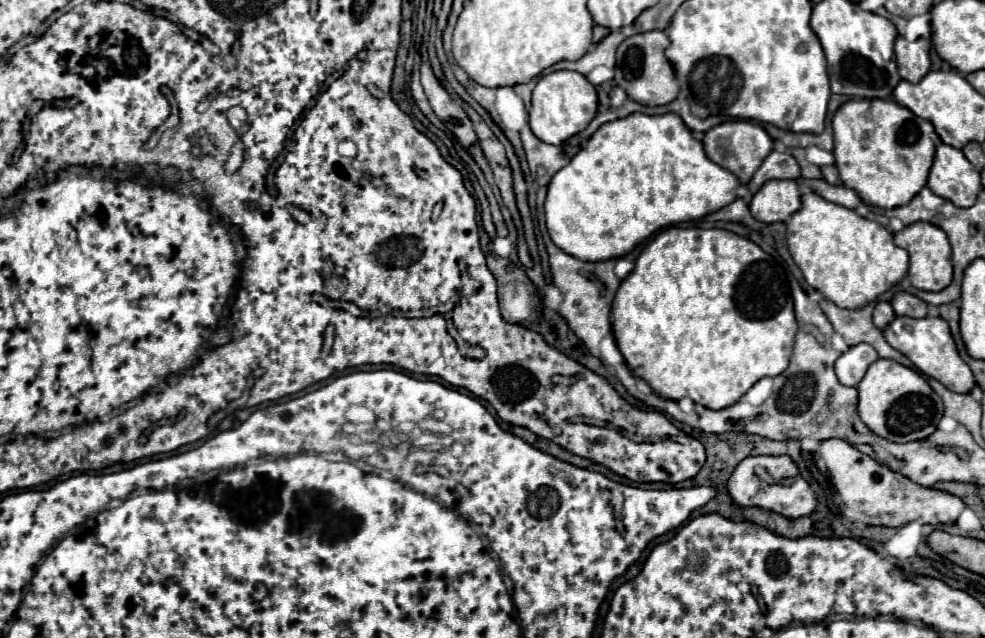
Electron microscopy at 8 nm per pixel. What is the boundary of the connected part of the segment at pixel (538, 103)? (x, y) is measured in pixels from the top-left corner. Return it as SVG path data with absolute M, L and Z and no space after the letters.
M559 70L543 76L533 90L533 106L529 110L529 124L533 134L545 144L563 144L567 138L583 132L597 114L597 90L579 72Z

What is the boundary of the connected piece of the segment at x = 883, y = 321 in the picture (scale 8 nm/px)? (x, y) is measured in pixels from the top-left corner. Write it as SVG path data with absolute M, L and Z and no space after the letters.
M879 302L877 306L875 306L875 312L873 312L873 322L875 322L875 326L877 328L885 328L891 320L895 318L895 310L891 308L891 304L889 302Z

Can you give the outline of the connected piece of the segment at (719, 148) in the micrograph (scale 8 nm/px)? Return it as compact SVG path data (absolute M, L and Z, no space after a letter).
M729 120L729 122L723 122L715 128L711 128L709 132L705 132L703 146L705 146L707 156L715 164L727 168L743 184L747 184L751 180L751 176L755 174L755 170L761 166L761 162L767 158L767 154L773 150L773 140L759 124L753 124L749 120Z

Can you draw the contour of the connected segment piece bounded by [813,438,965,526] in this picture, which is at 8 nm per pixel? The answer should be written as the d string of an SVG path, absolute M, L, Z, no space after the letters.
M831 438L831 440L821 442L821 446L813 452L813 458L815 458L819 470L831 476L831 482L833 482L833 488L835 488L835 504L839 506L841 514L851 522L865 520L871 526L905 526L905 524L917 520L919 524L937 526L937 524L953 524L959 518L959 514L965 510L965 504L963 504L961 498L951 496L949 492L943 492L943 490L923 488L923 486L911 482L907 476L903 476L899 472L893 472L891 468L879 464L871 456L859 452L855 446L851 446L845 440Z

